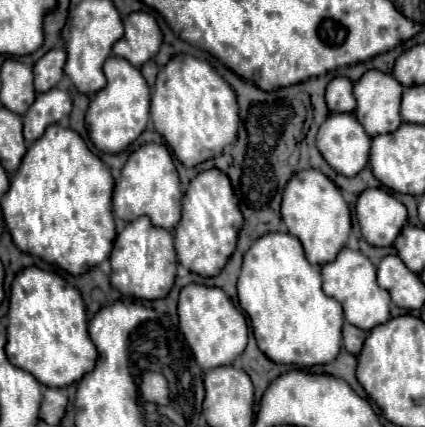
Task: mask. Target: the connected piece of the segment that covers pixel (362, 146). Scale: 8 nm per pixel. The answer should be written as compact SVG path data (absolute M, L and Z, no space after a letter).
M330 114L318 130L316 144L338 174L356 176L368 164L370 136L352 114Z

